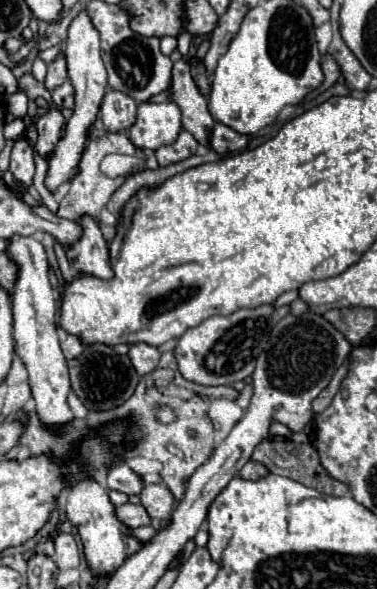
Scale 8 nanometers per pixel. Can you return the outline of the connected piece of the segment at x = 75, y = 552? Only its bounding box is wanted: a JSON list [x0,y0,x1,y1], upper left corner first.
[55,534,79,570]

